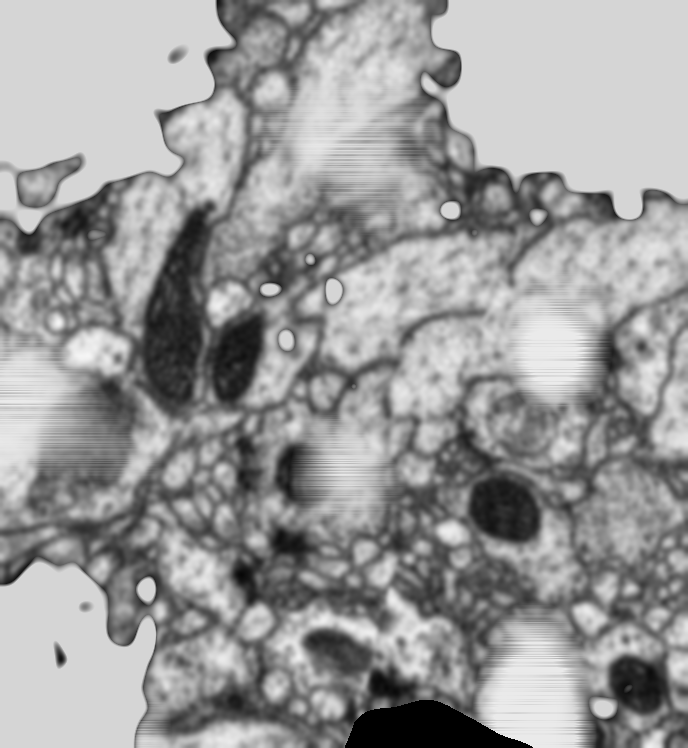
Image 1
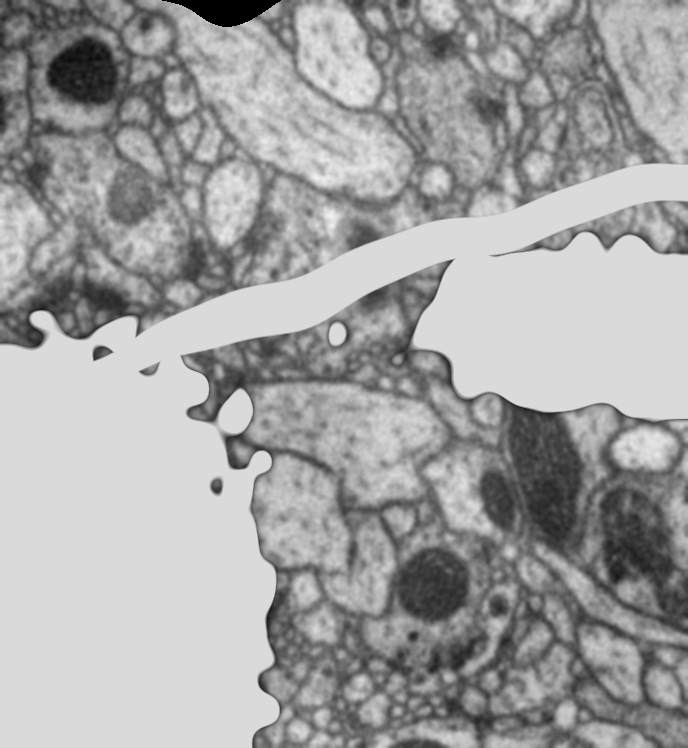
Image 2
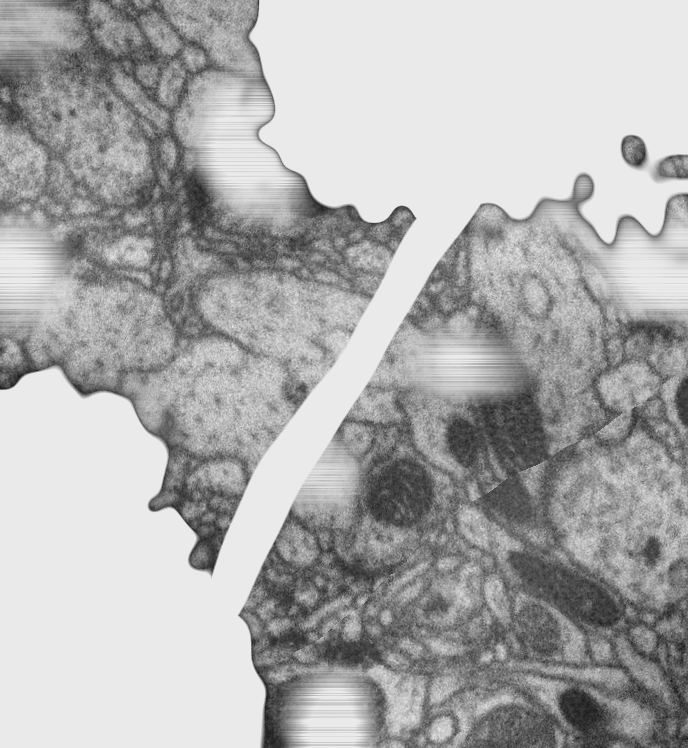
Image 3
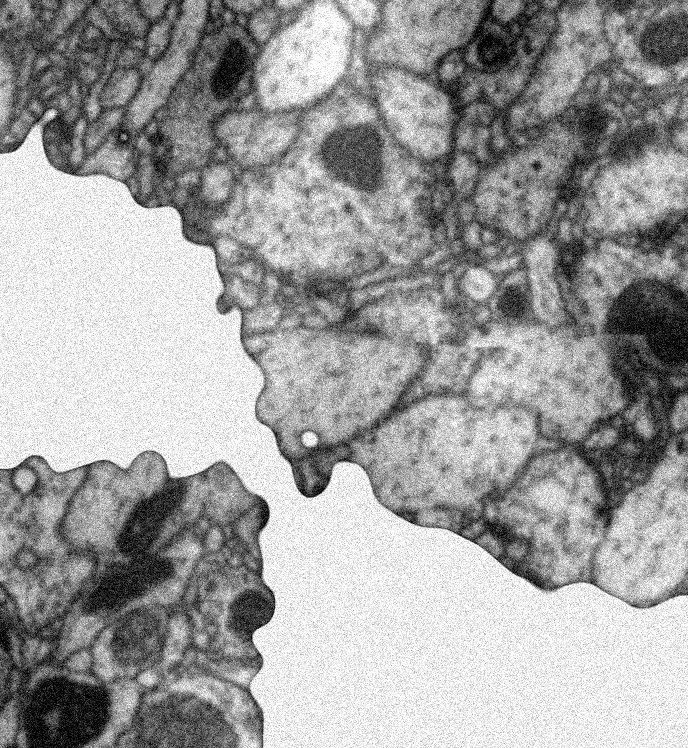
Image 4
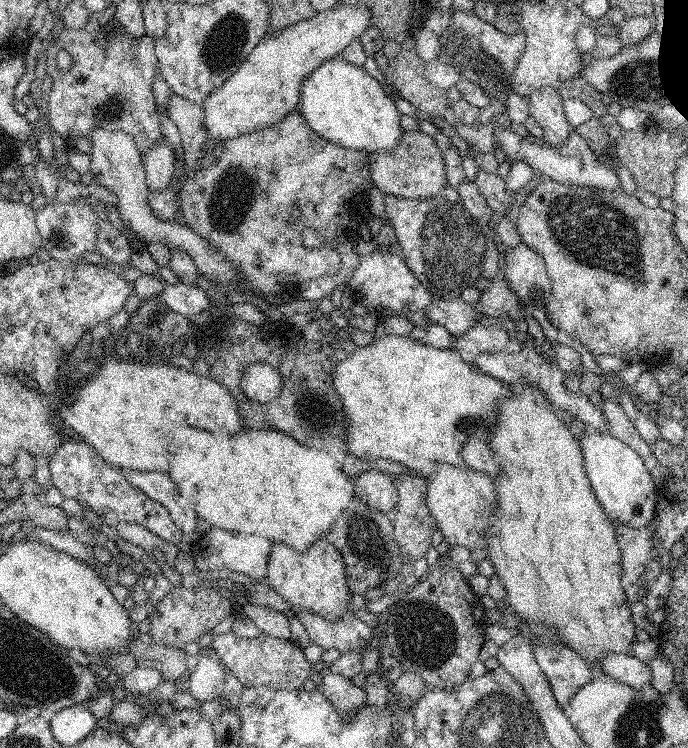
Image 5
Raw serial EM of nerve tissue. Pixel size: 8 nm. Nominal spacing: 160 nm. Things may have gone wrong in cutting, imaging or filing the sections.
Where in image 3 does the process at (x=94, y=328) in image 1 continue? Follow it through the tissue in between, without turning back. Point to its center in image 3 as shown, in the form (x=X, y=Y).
(x=631, y=390)

